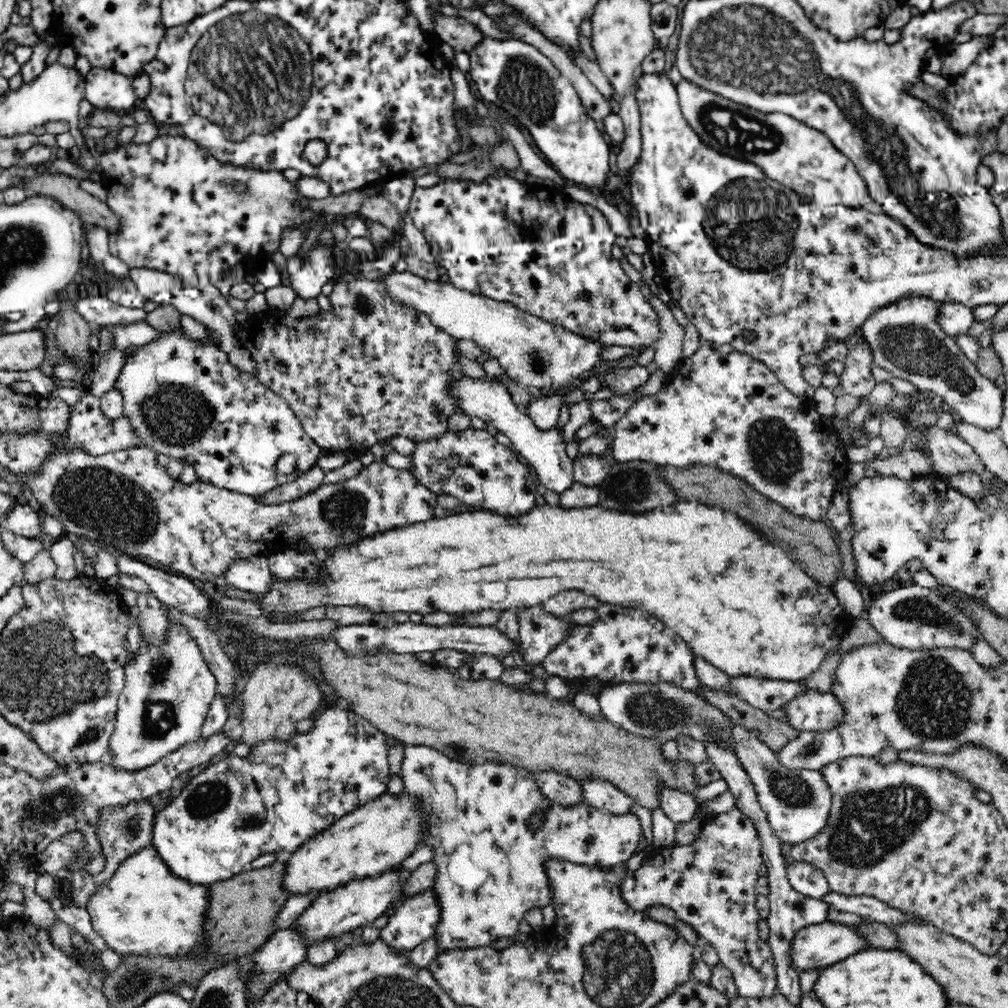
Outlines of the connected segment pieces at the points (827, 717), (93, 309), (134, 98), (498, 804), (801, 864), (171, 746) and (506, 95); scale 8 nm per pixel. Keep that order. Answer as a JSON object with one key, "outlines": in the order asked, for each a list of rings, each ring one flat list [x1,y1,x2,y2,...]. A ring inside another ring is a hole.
{"outlines":[[[803,689,782,705,784,722,797,731,822,730,839,720,839,704,830,693]],[[79,296,78,300,71,304,72,309,86,322,98,322,98,324,128,324,145,320,146,312,143,309,130,310,129,307,118,306,104,296]],[[93,66,87,72,85,90,85,100,96,110,126,113,140,100,132,76,103,66]],[[405,746,399,777,406,796,418,811,420,834,416,844,431,849,430,862,436,869,434,884,429,890,438,903,438,924,431,937,437,955,449,950,490,946,502,938,514,938,526,912,551,903,550,887,542,865,547,857,614,866,636,854,643,833,634,811,610,812,584,802,560,804,540,790,534,772,503,760,464,762,430,747],[536,814,542,814,540,826,530,828,530,818]],[[794,860,787,866,789,883,802,895,820,898,830,889,820,868,806,860]],[[177,624,171,632,170,646,157,652,142,645,137,658,127,664,126,684,117,700,115,726,104,758,116,771,153,767,166,755,200,738,200,728,216,695,216,679,187,632]],[[483,35,470,50,465,52,470,58,468,72,478,86,482,98,500,106,510,116,518,118,518,121,530,131,538,148,562,178,584,184,588,188,598,188,596,189,598,192,609,187,611,172,609,140,603,135,600,125,587,114,573,82,562,74,551,58,542,54,542,51,533,44]]]}

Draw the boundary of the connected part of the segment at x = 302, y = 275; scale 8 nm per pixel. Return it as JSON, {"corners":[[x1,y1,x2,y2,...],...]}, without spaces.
{"corners":[[316,245,309,253,303,267,289,276,290,286,296,291,297,298,314,300,322,294,322,286,333,282,338,274,334,272,332,252,327,247]]}

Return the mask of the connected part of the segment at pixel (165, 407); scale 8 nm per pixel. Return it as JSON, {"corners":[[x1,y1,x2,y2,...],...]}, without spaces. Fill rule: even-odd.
{"corners":[[181,325,176,330,157,331,156,336,150,342,144,342,142,346,130,349,130,352,124,355,124,364,119,370,119,374,112,385,112,391,120,395,122,401,122,416,128,423,128,429,132,435,138,439,138,446,142,446,149,451,162,456,168,456,172,460,188,462,194,466,196,472,196,481,212,485,216,488,226,489,227,491,243,494,246,496,256,497,268,492,277,486,295,481,299,476,308,472,313,466,317,465,318,457,321,455,323,448,314,442,306,434,302,421,296,416,293,408,271,388,258,381,258,378,249,376,246,372,241,372,236,366,229,361,229,354,222,350,220,343,206,336,206,338,192,338,191,334],[283,454,294,454,297,458,297,466,291,474,280,474,276,471,276,462]]}

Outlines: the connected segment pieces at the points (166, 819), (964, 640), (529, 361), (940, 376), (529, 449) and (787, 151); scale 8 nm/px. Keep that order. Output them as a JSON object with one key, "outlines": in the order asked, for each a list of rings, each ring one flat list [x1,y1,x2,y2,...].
{"outlines":[[[331,708,324,711,316,718,315,725,311,731,300,733,295,739,289,743,266,743,251,749,248,757,229,757,210,765,204,769,199,775,193,777,188,785,184,787,180,794,170,801,165,808,154,815,153,832,151,844,158,852,158,855,164,860,164,864,170,868,170,872,174,876,188,883,201,884,205,887,220,880,226,880,246,869,248,864,260,855,265,853,276,852,282,856,295,852,298,844,306,842,308,838,316,836,318,832,322,832,324,828,328,828,334,824,342,815,354,812,363,804,369,803,371,800,378,798,380,795,387,793,388,780,388,761,389,747,386,743,386,735,379,731,376,727,363,720,360,716,350,712,350,710,342,710,342,708]],[[904,583,903,586,880,594,874,598,872,606,868,608,868,623,878,632,882,640,898,648,920,649,921,647,950,647,971,648,971,635,975,634,972,621,963,616,952,604,945,602,938,594,939,589,922,588,916,584]],[[392,268,392,272,382,278,382,284,384,284,388,300,411,311,426,315,438,330,450,335,450,338,456,342,472,341,487,358,498,360,498,364,504,369,506,375,522,387,558,389,580,380,594,368,600,366,602,362,606,362,608,366,615,364,611,363,609,358,605,358,609,344,605,344,597,338,588,339,586,336,580,336,562,325,548,323,542,317,534,316,512,303,499,303,487,296,463,291,456,288,450,281,430,280,408,270]],[[904,296,882,304,870,312,870,316,856,328,856,336,866,343,872,355,872,363,880,366,894,377,910,382,923,397,936,401,952,411,954,415,966,422,984,428,998,428,1002,416,1002,388,987,380,978,370,974,362,970,362,956,340,941,326,943,315,941,300,928,296]],[[462,372,458,375,449,373,449,382,444,391,452,399,453,413,464,412,471,417,478,416,508,436,510,442,520,452,520,457,535,473,539,486,547,488,548,491,554,491,560,496,576,484,573,460,566,456,561,431,556,428,548,432,536,431,536,425,532,419,517,407,512,395,502,383,488,377,470,378]],[[684,77,675,87,684,121,702,144,718,155,758,166,769,182,787,186,803,202,815,204,819,209,833,205,862,209,864,204,871,202,866,181,826,133,795,120,793,116,758,112,746,104,736,104,734,100]]]}

